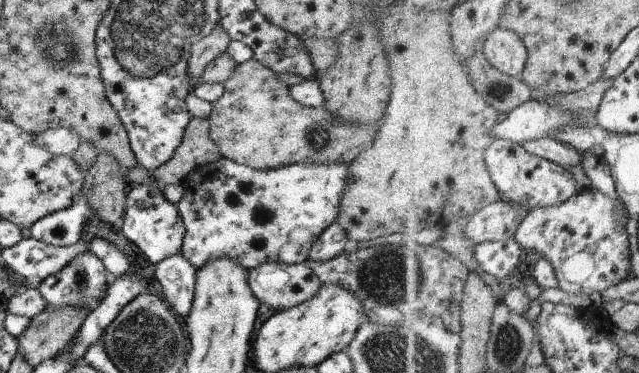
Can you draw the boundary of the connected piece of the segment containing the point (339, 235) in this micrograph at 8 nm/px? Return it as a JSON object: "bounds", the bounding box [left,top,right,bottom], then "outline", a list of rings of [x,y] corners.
{"bounds":[308,222,348,262],"outline":[[[338,222],[331,223],[318,236],[318,239],[308,250],[308,258],[311,262],[326,262],[332,258],[343,256],[343,249],[348,245],[348,232]]]}

